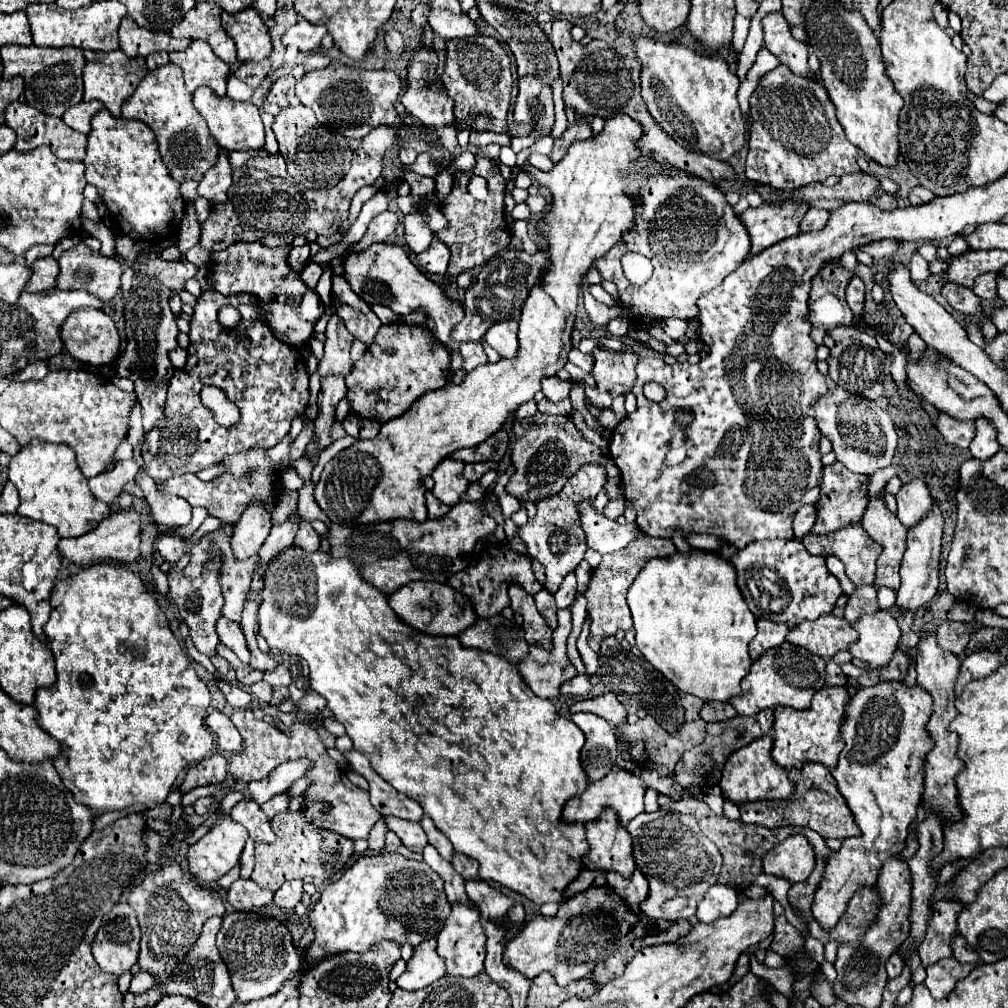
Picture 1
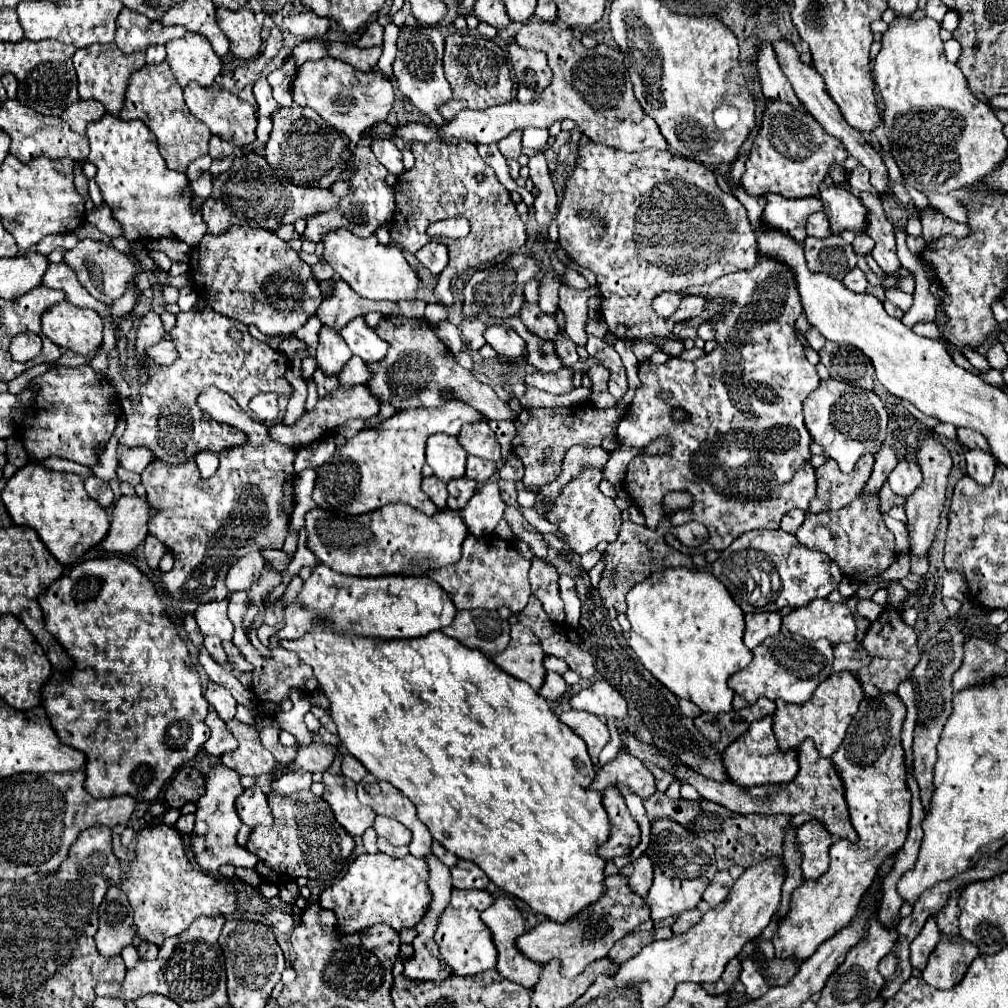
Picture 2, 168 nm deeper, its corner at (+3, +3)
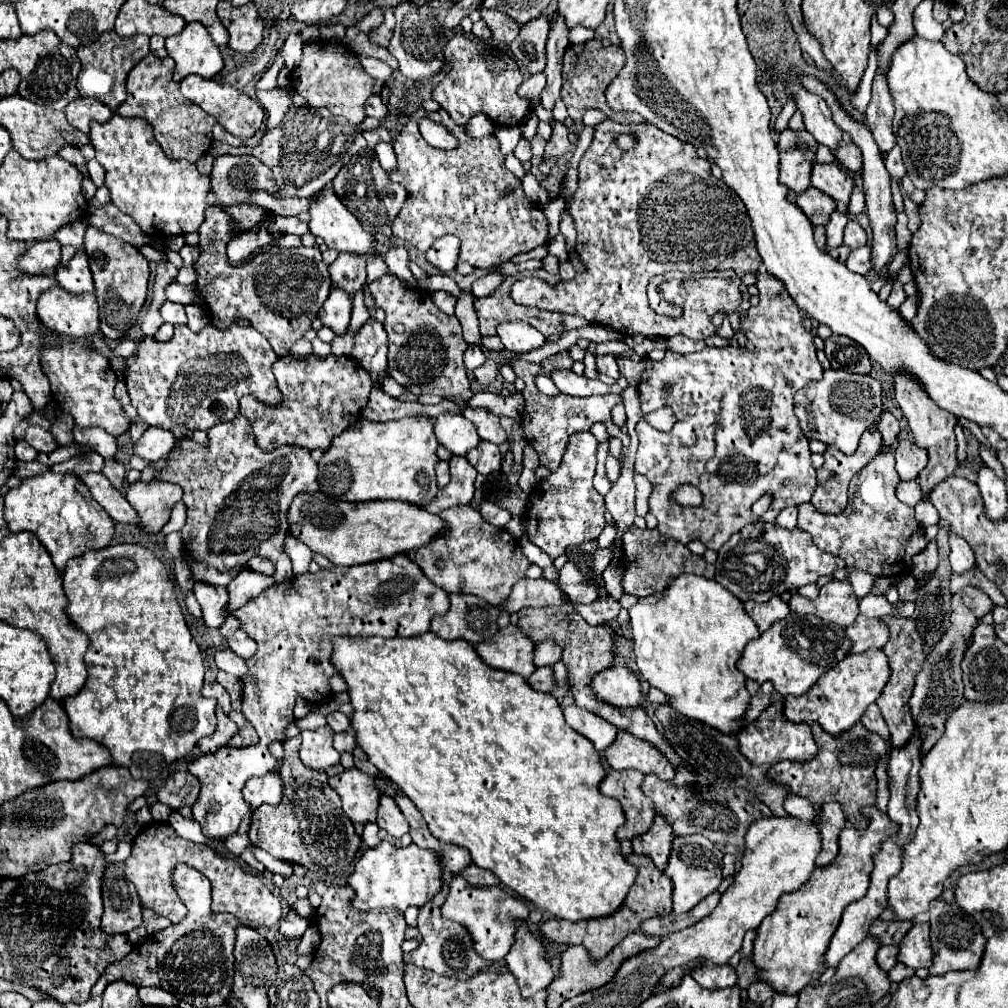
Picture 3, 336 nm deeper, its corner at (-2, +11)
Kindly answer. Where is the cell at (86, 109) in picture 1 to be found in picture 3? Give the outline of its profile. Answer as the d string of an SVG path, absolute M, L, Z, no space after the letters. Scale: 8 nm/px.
M78 97L78 99L70 101L66 105L64 113L66 113L66 119L74 127L78 127L80 131L86 131L86 133L88 133L92 121L104 123L112 115L110 107L106 107L102 101L98 101L98 99L84 99L84 97Z

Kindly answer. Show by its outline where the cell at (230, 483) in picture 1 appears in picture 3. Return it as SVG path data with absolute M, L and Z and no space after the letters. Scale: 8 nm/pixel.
M238 415L236 421L220 423L208 431L208 447L198 447L194 439L186 437L174 445L168 455L166 465L156 471L154 479L176 483L184 489L184 503L188 507L186 525L180 529L184 543L184 561L190 569L190 575L198 583L210 583L214 587L226 587L234 575L246 565L254 555L268 557L276 565L274 581L288 581L292 575L290 557L284 553L284 537L288 535L288 509L294 497L302 491L318 489L318 467L310 453L302 447L280 447L272 453L258 449L250 423Z

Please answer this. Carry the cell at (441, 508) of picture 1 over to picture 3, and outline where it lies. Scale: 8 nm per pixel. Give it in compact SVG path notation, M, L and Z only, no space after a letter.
M438 461L436 465L436 481L438 481L438 487L446 487L448 481L450 481L450 473L448 473L448 461Z

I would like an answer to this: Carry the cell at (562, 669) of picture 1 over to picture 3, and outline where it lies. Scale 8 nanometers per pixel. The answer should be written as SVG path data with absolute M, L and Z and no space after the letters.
M518 625L504 627L498 631L498 635L494 635L494 639L474 645L484 663L494 669L524 675L524 679L528 679L536 669L534 647L536 643Z

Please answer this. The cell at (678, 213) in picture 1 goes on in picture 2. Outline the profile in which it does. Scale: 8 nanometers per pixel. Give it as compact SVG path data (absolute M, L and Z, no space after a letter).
M593 141L579 145L575 171L567 179L567 189L559 203L557 225L559 245L577 265L595 273L601 291L599 313L609 333L617 339L679 339L671 333L673 321L657 317L651 309L653 297L665 285L705 285L725 273L747 271L757 263L757 241L745 207L731 193L719 189L709 167L671 151L645 149L625 153Z

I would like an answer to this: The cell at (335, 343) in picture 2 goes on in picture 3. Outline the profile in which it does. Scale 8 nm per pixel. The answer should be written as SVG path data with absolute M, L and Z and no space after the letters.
M332 289L326 303L320 307L318 319L324 327L332 329L336 337L344 337L348 333L350 325L350 311L352 311L352 299L344 291Z

